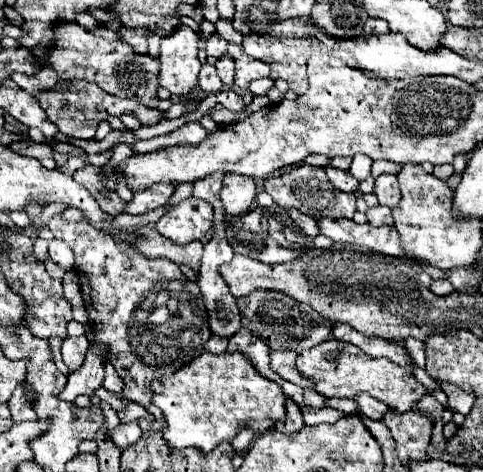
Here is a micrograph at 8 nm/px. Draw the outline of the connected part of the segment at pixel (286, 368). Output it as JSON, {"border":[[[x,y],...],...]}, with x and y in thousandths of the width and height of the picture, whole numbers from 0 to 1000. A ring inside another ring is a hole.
{"border":[[[565,746],[561,750],[561,780],[586,801],[586,805],[598,805],[623,822],[644,822],[648,818],[648,805],[631,801],[615,775],[611,775],[611,763],[615,763],[615,750],[611,746]]]}

